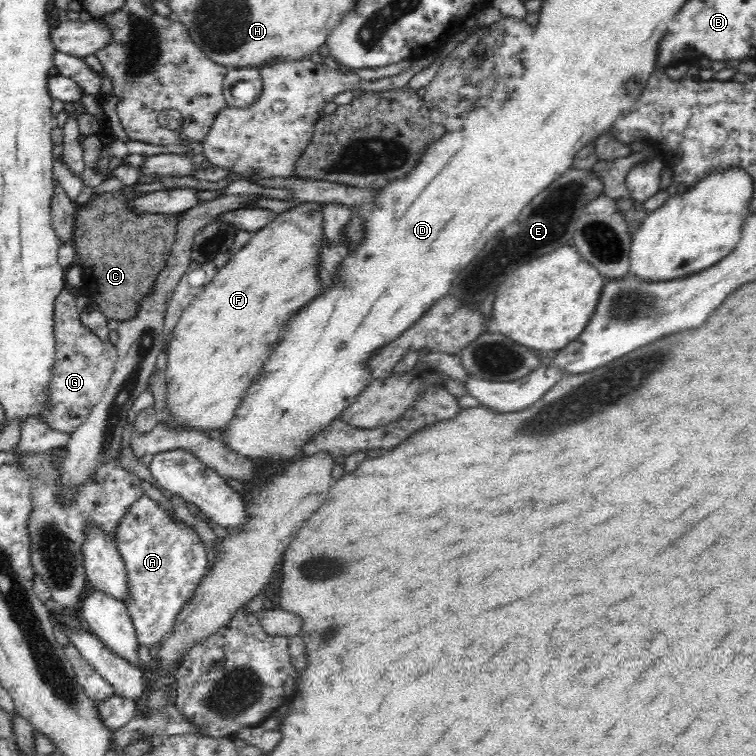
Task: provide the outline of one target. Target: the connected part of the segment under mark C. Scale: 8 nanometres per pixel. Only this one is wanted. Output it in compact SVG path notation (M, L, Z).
M102 194L96 196L90 206L82 205L77 212L73 228L73 242L76 264L82 267L83 287L98 304L101 314L108 320L122 322L132 319L137 314L139 303L144 294L148 294L154 286L154 278L164 269L165 262L173 250L176 224L180 220L178 214L135 214L127 210L129 201L136 198L132 194Z

